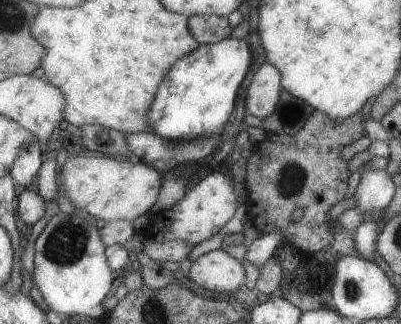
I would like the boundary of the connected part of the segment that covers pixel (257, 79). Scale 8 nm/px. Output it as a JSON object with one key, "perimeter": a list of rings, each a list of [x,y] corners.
{"perimeter":[[[264,63],[255,73],[246,96],[246,111],[265,119],[269,117],[280,102],[284,87],[282,75],[273,64]]]}

